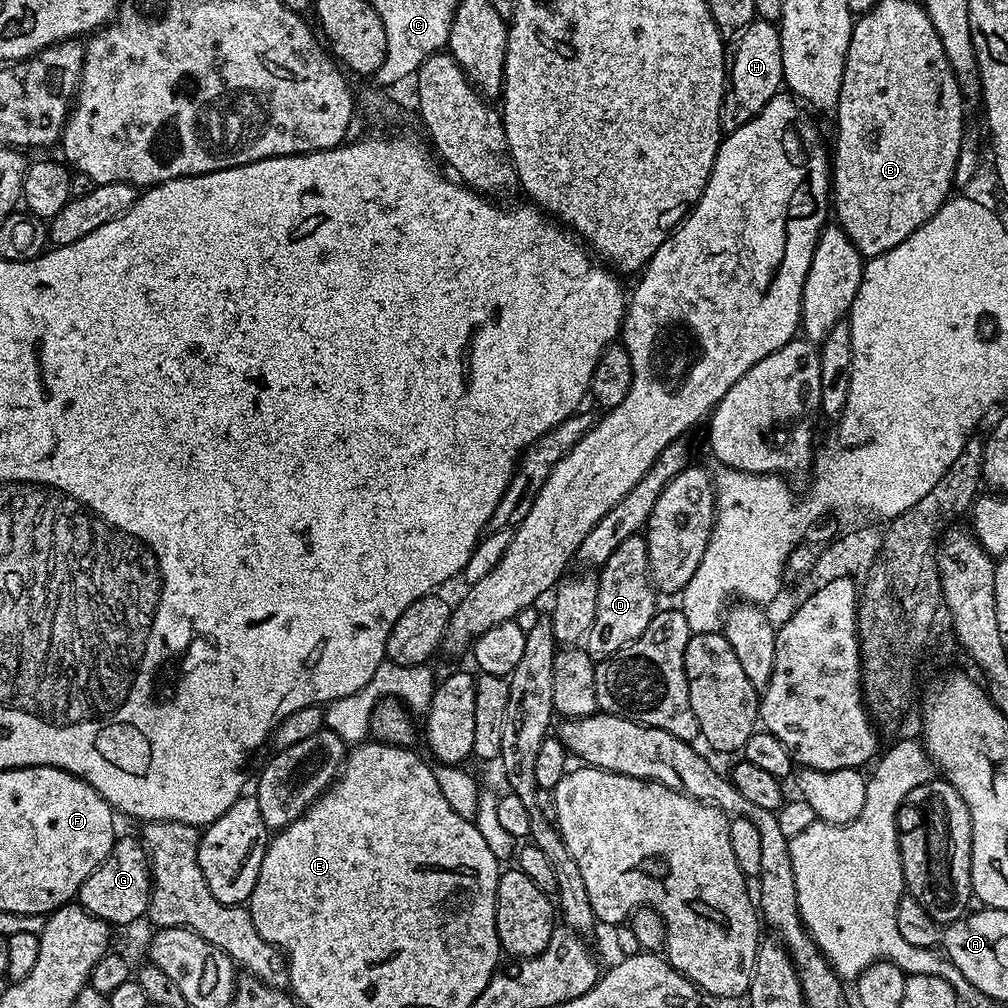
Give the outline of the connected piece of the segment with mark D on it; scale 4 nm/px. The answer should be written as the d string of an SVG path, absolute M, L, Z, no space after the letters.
M643 535L626 538L599 569L598 579L598 614L594 614L594 626L590 626L586 637L586 650L597 662L637 640L656 616L658 592L648 573L647 539Z

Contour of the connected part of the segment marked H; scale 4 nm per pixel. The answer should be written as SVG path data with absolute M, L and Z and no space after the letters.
M755 19L750 27L735 37L736 49L731 49L726 64L724 105L720 111L720 126L725 133L738 130L750 122L781 91L784 84L782 70L782 42L779 27L771 20Z

